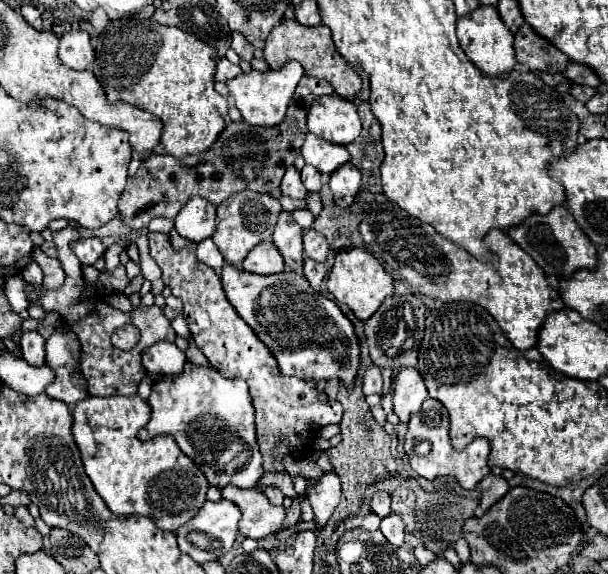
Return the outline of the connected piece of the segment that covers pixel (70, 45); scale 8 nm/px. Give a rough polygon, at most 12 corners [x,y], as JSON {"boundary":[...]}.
{"boundary":[[88,32],[62,34],[58,58],[72,70],[94,62]]}

